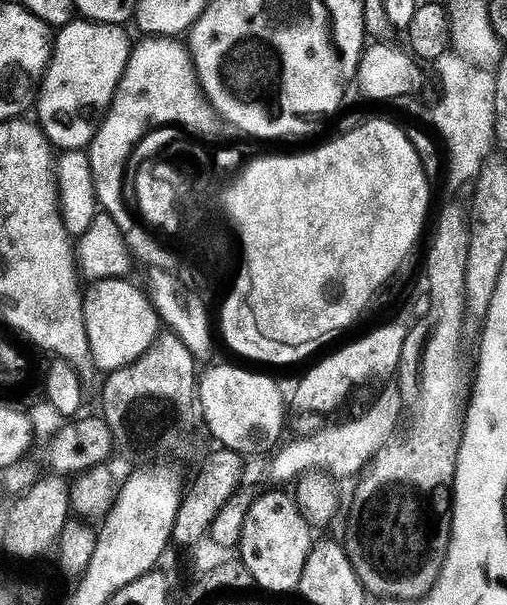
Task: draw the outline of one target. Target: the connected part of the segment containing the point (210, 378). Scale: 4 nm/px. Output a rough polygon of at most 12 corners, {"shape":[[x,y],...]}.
{"shape":[[236,366],[198,380],[205,425],[225,449],[276,443],[286,400]]}

